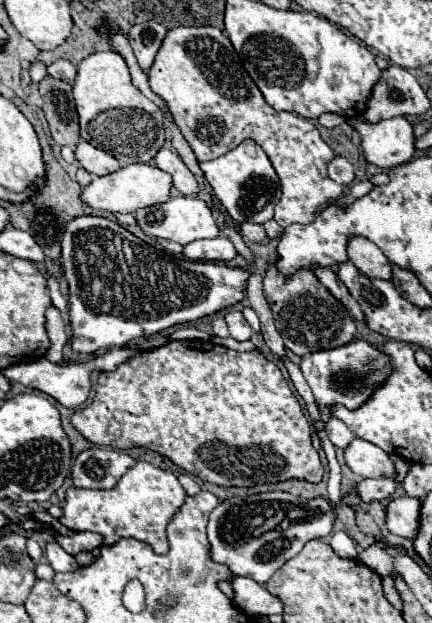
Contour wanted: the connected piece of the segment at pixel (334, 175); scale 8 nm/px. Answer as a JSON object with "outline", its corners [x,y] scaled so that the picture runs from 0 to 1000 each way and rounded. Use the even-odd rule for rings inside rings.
{"outline":[[[775,250],[766,260],[762,260],[762,266],[757,266],[757,273],[762,273],[762,286],[766,289],[775,289],[775,292],[785,292],[785,295],[813,295],[817,292],[817,266],[813,266],[813,260],[803,257],[803,254],[794,254],[794,250]]]}

